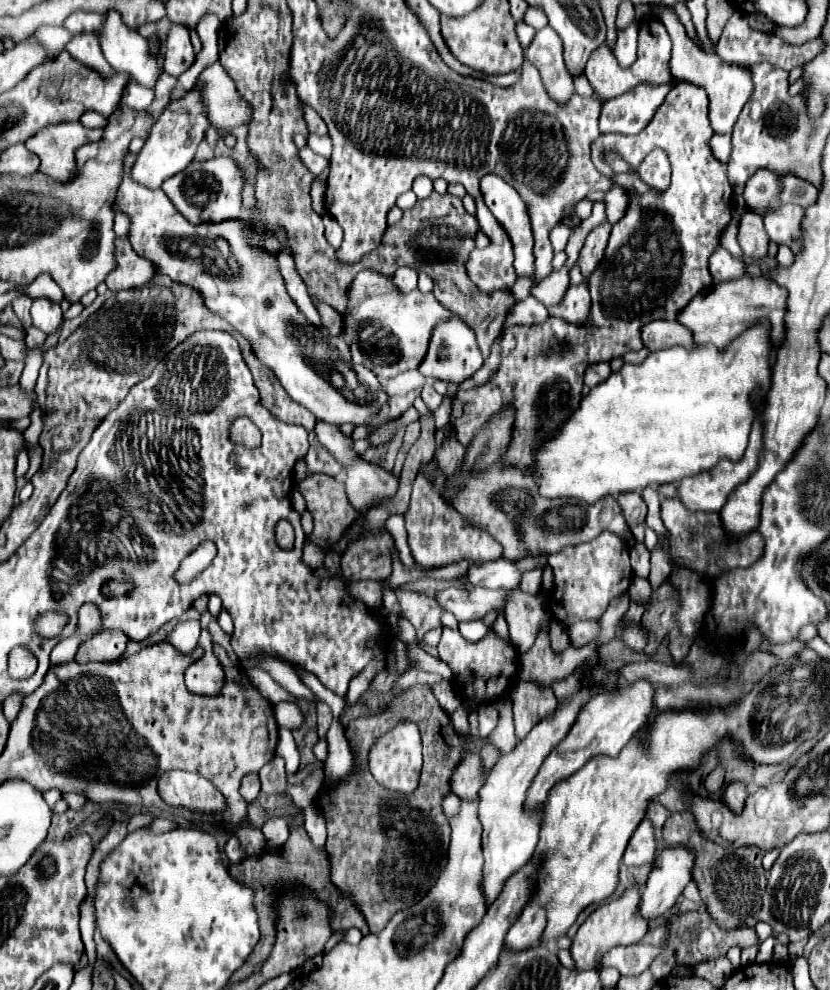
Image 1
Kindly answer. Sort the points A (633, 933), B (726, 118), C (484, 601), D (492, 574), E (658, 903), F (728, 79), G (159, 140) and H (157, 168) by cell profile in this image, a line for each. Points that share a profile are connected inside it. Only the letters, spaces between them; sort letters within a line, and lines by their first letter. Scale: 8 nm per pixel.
A
B F
C
D
E
G H

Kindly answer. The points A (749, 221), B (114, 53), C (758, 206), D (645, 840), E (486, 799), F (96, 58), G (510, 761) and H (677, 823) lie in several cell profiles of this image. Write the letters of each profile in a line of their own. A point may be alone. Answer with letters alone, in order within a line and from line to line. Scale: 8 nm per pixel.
A
B
C
D
E G
F
H

